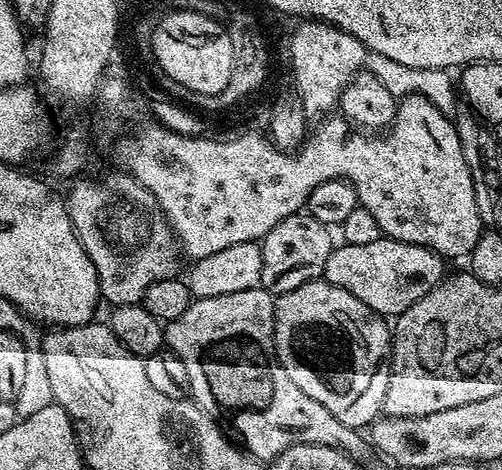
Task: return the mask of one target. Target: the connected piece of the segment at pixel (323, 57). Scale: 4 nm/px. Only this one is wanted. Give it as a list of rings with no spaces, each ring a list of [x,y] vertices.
[[[305,18],[297,23],[300,24],[293,29],[292,40],[288,43],[288,59],[292,62],[292,79],[296,82],[294,90],[297,95],[302,97],[302,105],[308,116],[324,117],[337,110],[342,89],[362,70],[364,59],[367,57],[369,50],[362,45],[362,41],[358,41],[358,37],[354,37],[334,25],[324,23],[321,19]]]

